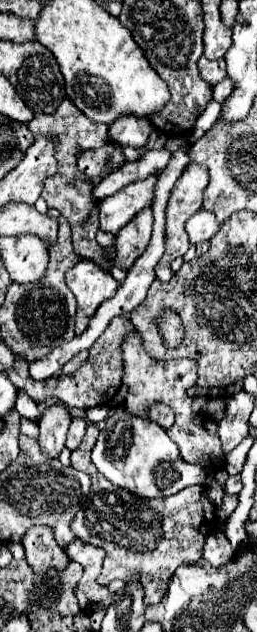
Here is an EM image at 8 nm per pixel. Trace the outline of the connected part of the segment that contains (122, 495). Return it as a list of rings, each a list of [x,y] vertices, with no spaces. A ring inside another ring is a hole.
[[[89,423],[83,443],[71,453],[71,467],[85,471],[91,477],[91,493],[73,517],[71,531],[77,539],[97,545],[107,553],[103,573],[99,577],[101,585],[141,573],[141,581],[145,581],[145,605],[155,605],[167,593],[167,583],[175,569],[201,559],[205,537],[217,527],[215,505],[209,501],[203,485],[193,485],[173,497],[161,499],[141,499],[121,487],[115,487],[101,473],[97,473],[91,461],[91,451],[97,437],[99,429]]]

